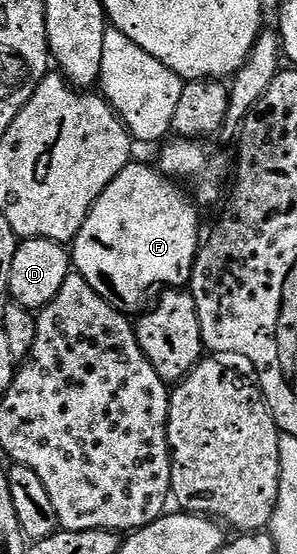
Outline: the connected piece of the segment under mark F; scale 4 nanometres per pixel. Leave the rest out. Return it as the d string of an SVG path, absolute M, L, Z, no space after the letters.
M137 160L130 161L123 172L119 172L119 176L107 184L91 208L83 228L79 228L77 237L71 243L72 269L81 274L83 280L87 280L87 284L91 284L91 288L95 288L95 292L107 300L107 304L126 316L136 315L146 305L144 302L149 290L156 286L185 288L193 277L193 262L197 259L199 249L197 229L201 222L197 219L196 208L189 203L183 191L177 190L177 186L178 183L162 174L160 169L153 167L152 170L149 166L140 166Z

